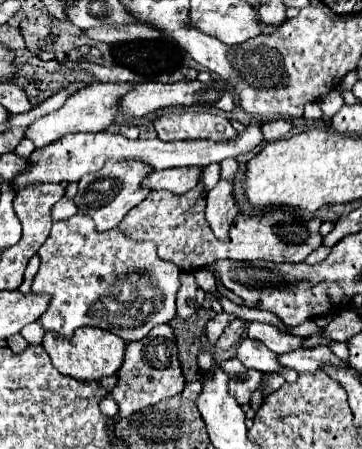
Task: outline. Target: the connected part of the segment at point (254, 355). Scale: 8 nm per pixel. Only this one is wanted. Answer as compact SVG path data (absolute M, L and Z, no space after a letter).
M244 338L236 350L236 358L240 358L240 362L248 368L260 370L264 374L280 374L286 382L294 382L298 378L296 370L290 370L286 366L280 366L278 362L278 354L274 354L270 348L266 348L262 342L258 340L250 340Z

